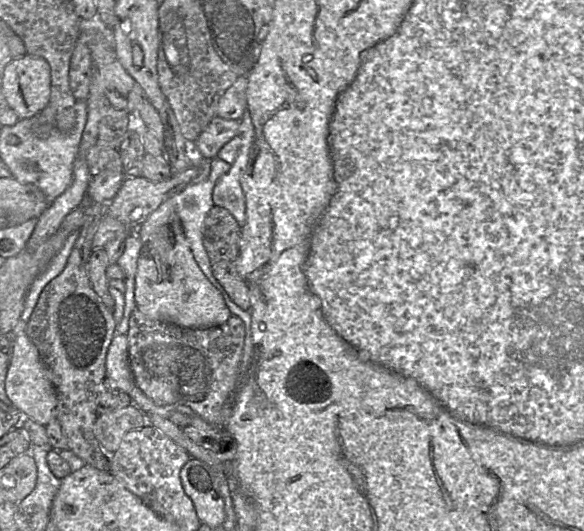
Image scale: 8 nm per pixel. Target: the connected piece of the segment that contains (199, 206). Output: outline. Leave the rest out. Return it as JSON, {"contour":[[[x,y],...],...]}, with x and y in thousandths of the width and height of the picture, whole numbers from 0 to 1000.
{"contour":[[[365,298],[360,301],[360,330],[353,339],[336,347],[325,345],[300,367],[305,407],[332,488],[378,554],[378,535],[365,520],[360,488],[348,461],[348,426],[356,399],[366,388],[363,365],[368,347],[394,316],[394,307]]]}

